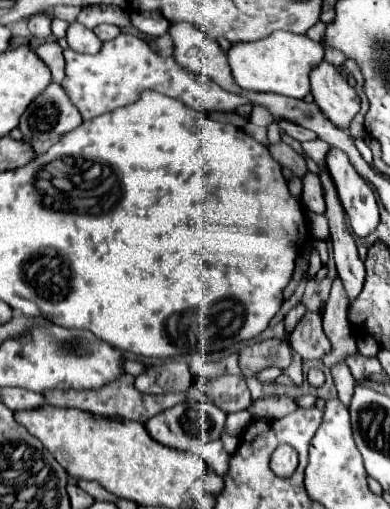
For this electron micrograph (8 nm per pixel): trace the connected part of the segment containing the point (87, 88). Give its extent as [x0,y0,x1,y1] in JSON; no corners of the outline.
[63,33,249,121]

